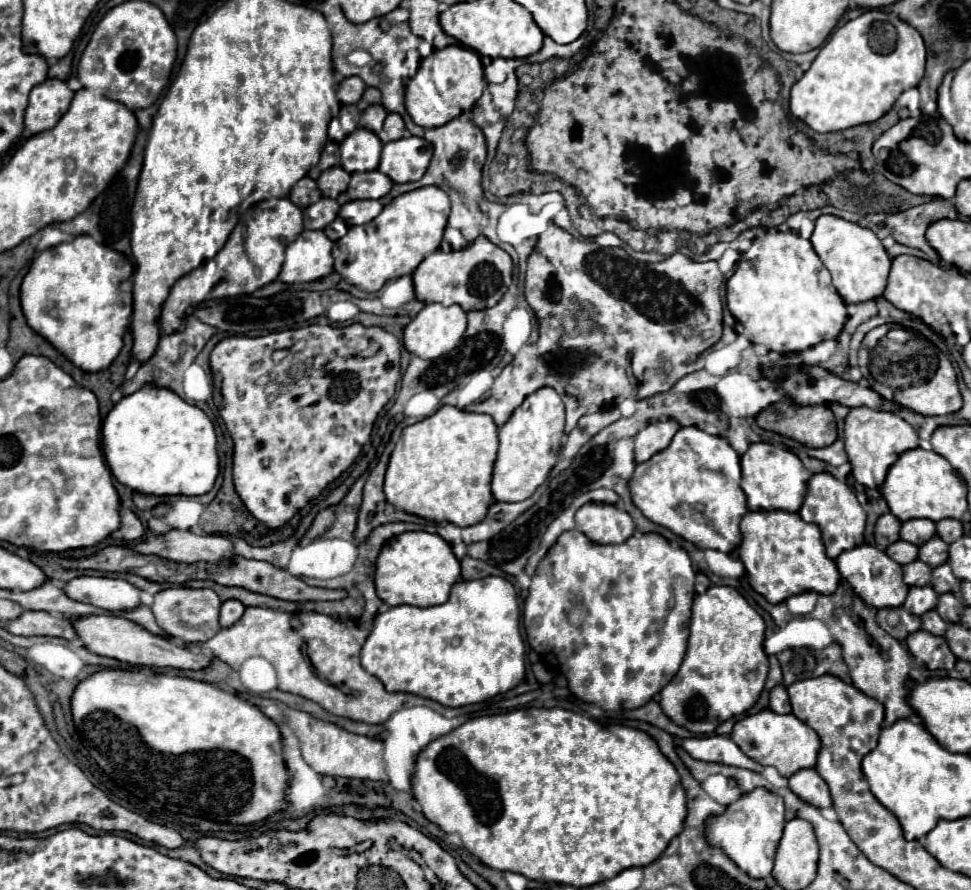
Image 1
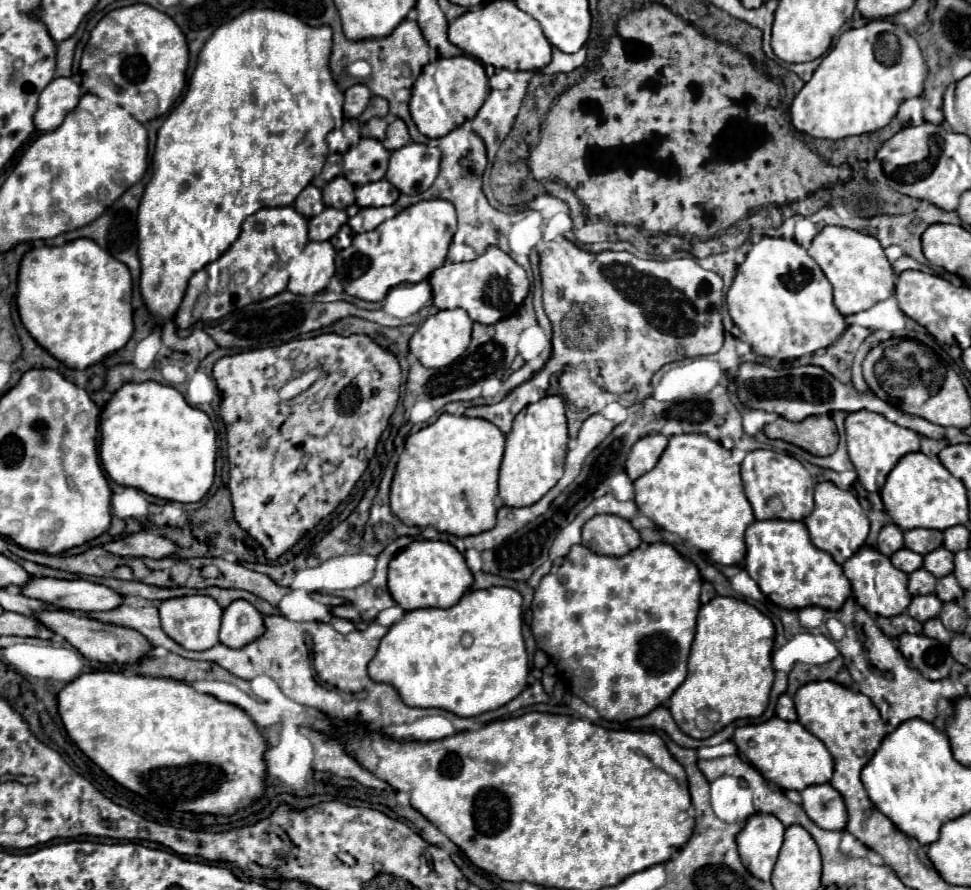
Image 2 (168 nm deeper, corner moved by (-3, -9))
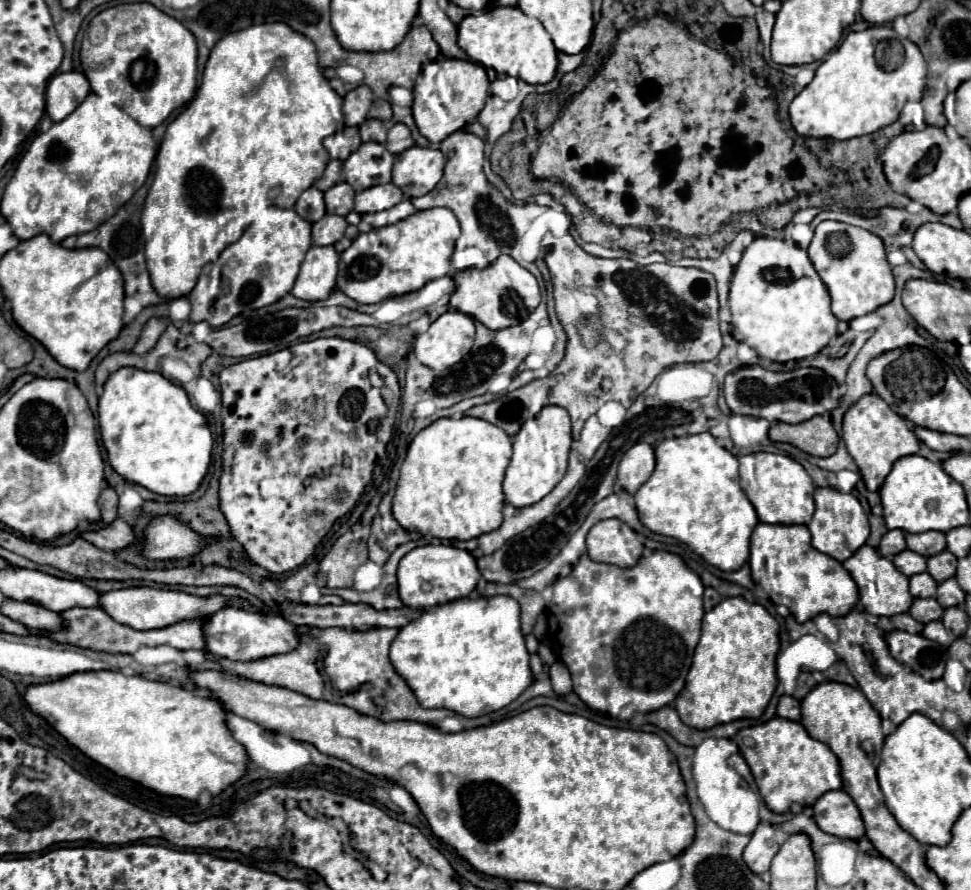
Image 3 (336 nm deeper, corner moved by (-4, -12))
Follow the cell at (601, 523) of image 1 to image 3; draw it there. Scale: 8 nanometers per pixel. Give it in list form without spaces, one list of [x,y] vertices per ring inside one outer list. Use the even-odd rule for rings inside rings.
[[[601,520],[587,534],[587,554],[595,562],[633,568],[643,554],[639,536],[621,520]]]

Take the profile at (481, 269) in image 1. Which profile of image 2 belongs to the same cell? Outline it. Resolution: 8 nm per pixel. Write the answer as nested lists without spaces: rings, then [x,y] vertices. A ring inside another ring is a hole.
[[[488,247],[474,261],[444,263],[430,273],[428,283],[432,287],[432,301],[438,309],[460,307],[470,315],[472,321],[482,325],[494,325],[496,321],[514,315],[528,295],[526,271],[498,247]]]

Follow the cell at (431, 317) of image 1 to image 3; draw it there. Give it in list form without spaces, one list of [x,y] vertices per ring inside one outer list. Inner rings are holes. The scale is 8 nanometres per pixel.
[[[463,312],[439,316],[427,332],[419,334],[413,344],[417,360],[433,370],[445,370],[457,364],[473,346],[475,322]]]

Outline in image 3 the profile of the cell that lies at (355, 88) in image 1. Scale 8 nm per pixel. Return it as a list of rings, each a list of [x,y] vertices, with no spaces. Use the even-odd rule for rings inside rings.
[[[357,86],[355,90],[347,92],[343,114],[345,114],[345,126],[359,126],[367,120],[367,112],[373,102],[373,92],[369,86]]]

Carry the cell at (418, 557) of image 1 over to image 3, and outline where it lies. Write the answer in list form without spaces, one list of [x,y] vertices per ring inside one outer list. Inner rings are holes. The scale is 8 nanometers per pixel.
[[[437,544],[437,546],[419,546],[403,556],[399,562],[397,578],[399,578],[399,596],[409,608],[431,608],[451,600],[459,600],[469,596],[479,580],[479,568],[475,558],[467,550],[459,550],[453,546]],[[425,584],[429,584],[425,590]]]

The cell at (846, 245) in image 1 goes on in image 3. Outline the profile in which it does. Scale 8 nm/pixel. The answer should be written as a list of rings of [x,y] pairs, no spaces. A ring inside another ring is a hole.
[[[825,220],[815,228],[815,236],[809,246],[809,260],[813,262],[817,274],[821,276],[829,296],[831,296],[831,310],[839,320],[853,320],[857,316],[865,316],[879,306],[887,304],[893,300],[895,294],[895,280],[891,274],[891,266],[885,258],[885,248],[879,236],[875,236],[869,230],[835,222],[835,220]],[[831,232],[847,232],[851,242],[853,242],[853,252],[849,252],[843,258],[833,258],[827,248],[825,248],[825,238]]]

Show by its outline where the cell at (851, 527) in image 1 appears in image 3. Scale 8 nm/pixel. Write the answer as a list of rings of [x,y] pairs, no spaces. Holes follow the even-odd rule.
[[[817,488],[813,498],[815,498],[815,514],[807,526],[813,536],[813,546],[819,552],[825,552],[839,562],[847,560],[869,538],[869,520],[867,520],[865,510],[861,508],[855,496],[843,494],[835,488]]]

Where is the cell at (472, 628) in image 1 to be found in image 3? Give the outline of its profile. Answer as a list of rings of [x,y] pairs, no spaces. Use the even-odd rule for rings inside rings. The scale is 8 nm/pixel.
[[[509,596],[461,598],[425,610],[423,616],[399,630],[391,644],[391,662],[423,708],[447,708],[467,718],[501,710],[533,682],[529,652],[519,626],[519,604]]]

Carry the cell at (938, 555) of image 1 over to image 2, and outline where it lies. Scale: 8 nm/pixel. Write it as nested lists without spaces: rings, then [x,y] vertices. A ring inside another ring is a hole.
[[[938,547],[936,551],[932,551],[924,557],[924,569],[940,579],[940,577],[952,573],[952,567],[954,567],[952,559],[954,559],[952,551],[948,551],[946,547]]]

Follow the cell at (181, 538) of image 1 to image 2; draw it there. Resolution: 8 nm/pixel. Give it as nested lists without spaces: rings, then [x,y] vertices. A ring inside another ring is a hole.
[[[150,531],[126,535],[122,539],[104,545],[104,549],[122,557],[130,555],[130,557],[148,557],[148,559],[164,559],[164,557],[174,557],[178,553],[178,545],[174,541],[154,535]]]

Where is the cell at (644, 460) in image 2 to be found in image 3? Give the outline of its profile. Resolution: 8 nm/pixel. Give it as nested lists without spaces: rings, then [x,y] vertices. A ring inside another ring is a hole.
[[[635,444],[625,452],[625,458],[619,462],[617,484],[625,492],[635,494],[641,484],[649,480],[655,468],[655,450],[649,444]]]

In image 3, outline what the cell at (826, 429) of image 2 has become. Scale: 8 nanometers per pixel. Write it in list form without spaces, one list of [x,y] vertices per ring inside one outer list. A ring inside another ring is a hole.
[[[817,416],[801,424],[777,422],[769,430],[773,442],[789,442],[811,456],[831,456],[837,450],[839,436],[829,416]]]

